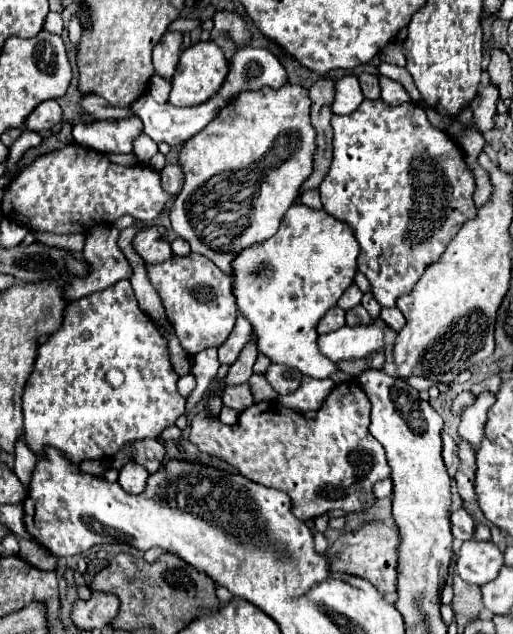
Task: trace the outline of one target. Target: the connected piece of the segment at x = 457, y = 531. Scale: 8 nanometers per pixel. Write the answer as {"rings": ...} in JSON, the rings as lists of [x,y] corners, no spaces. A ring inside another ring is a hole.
{"rings":[[[456,508],[450,512],[452,536],[458,540],[470,540],[474,536],[474,520],[464,508]]]}

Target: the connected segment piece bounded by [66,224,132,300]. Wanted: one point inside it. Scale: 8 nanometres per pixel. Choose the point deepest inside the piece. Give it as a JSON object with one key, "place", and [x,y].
{"place":[107,264]}

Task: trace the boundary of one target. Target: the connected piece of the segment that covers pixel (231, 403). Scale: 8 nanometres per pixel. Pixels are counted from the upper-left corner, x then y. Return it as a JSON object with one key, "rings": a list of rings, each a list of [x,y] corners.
{"rings":[[[242,384],[242,386],[230,386],[224,390],[222,394],[222,402],[224,406],[232,408],[232,410],[246,410],[254,400],[252,400],[252,394],[250,394],[250,386],[248,384]]]}

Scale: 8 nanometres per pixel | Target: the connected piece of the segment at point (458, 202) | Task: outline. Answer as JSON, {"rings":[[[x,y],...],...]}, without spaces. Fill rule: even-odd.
{"rings":[[[364,100],[354,112],[332,116],[334,128],[334,158],[330,172],[320,184],[324,210],[346,222],[360,244],[358,270],[368,278],[374,298],[392,308],[396,300],[410,294],[414,284],[424,274],[424,268],[438,262],[448,242],[458,234],[466,220],[476,218],[472,194],[476,190],[474,172],[464,162],[464,152],[444,134],[432,126],[422,106],[406,102],[400,106],[386,106],[382,100]]]}

